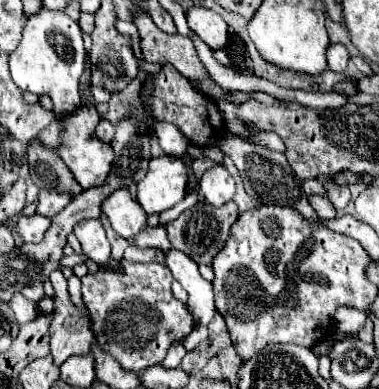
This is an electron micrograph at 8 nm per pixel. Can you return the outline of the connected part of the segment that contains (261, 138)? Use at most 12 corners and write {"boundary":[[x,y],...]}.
{"boundary":[[250,130],[250,141],[271,151],[285,153],[274,132]]}

